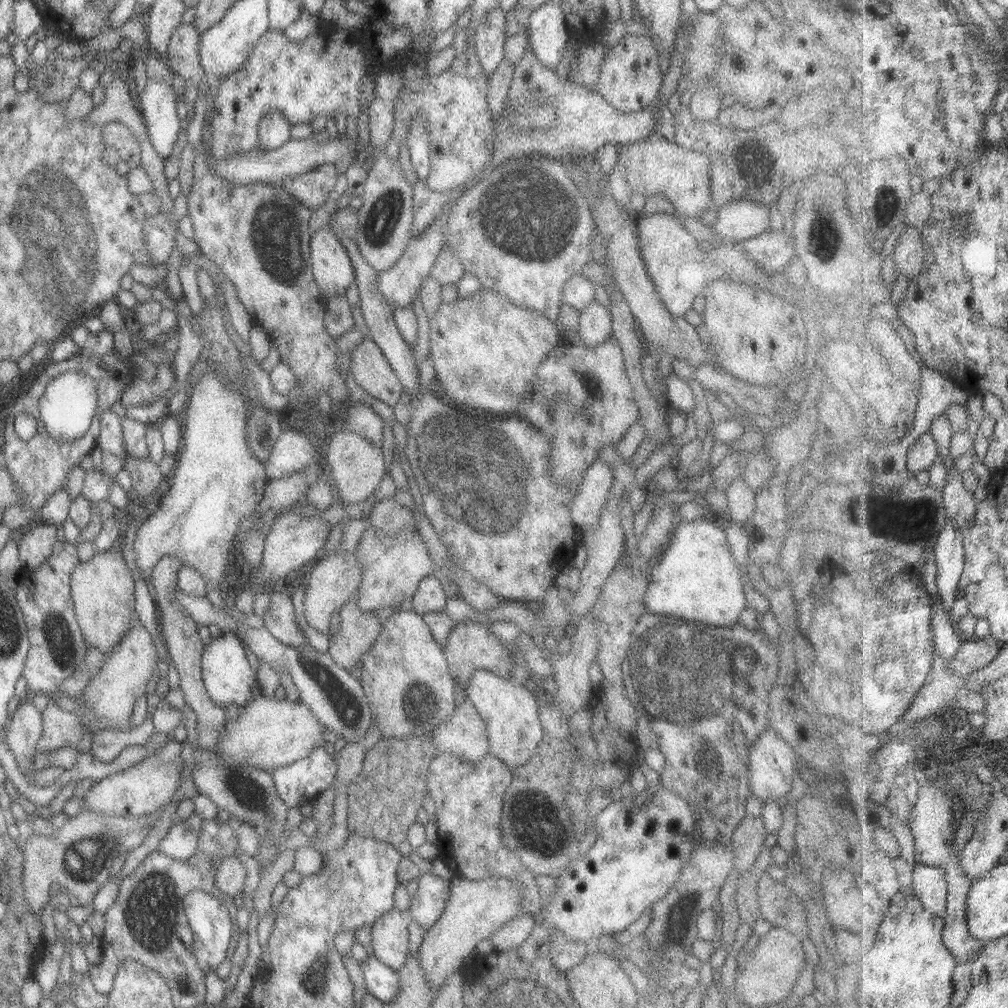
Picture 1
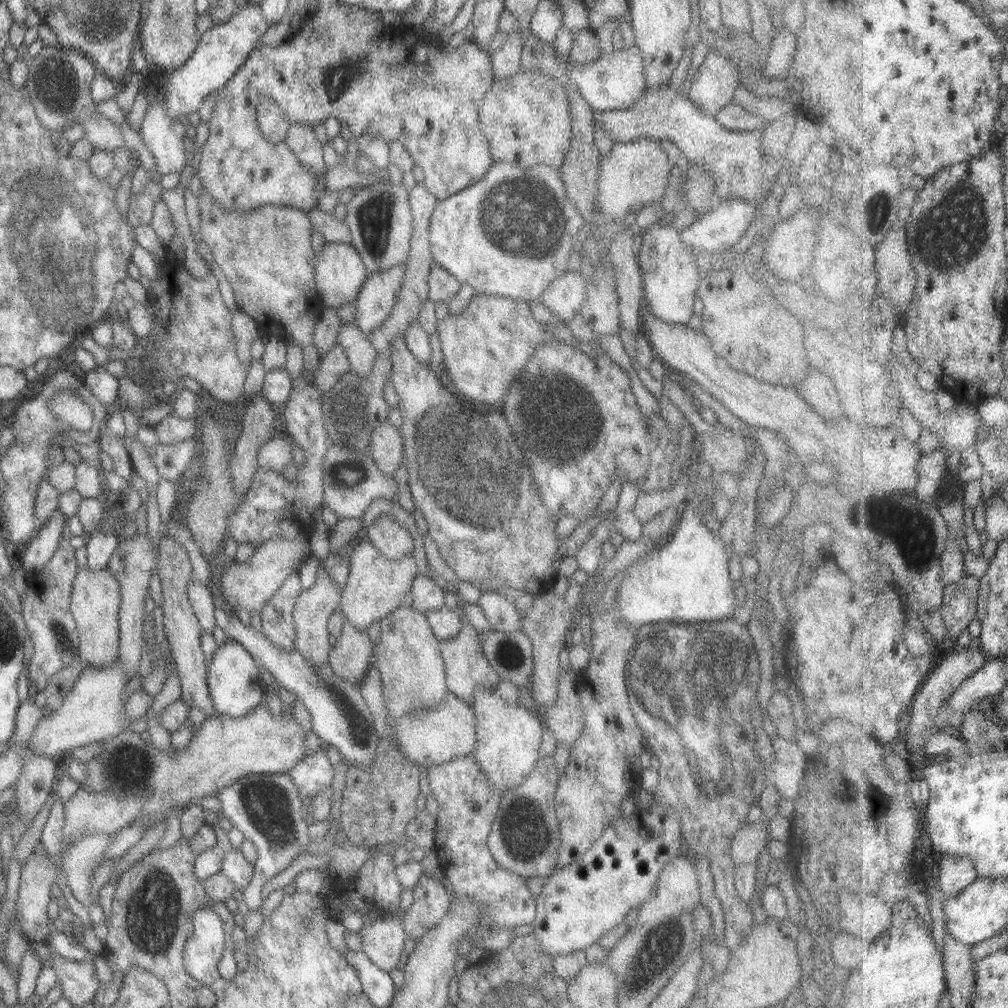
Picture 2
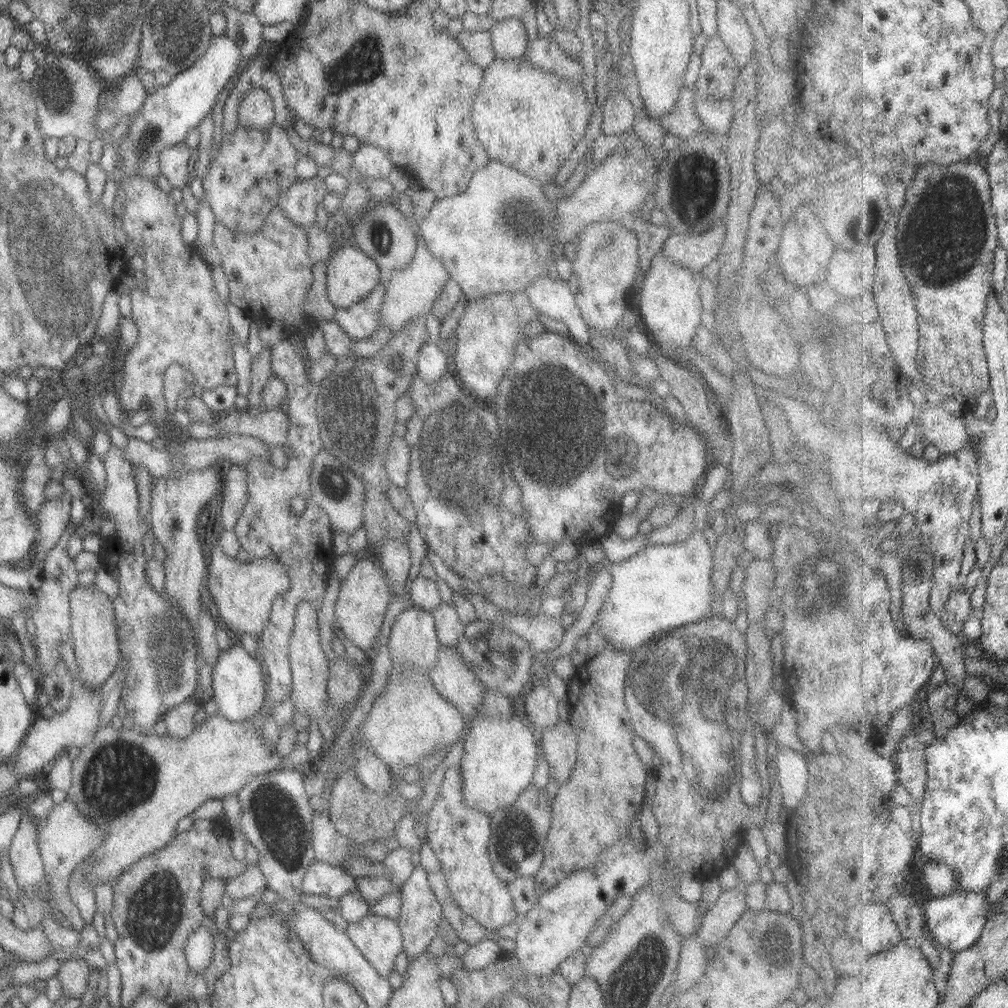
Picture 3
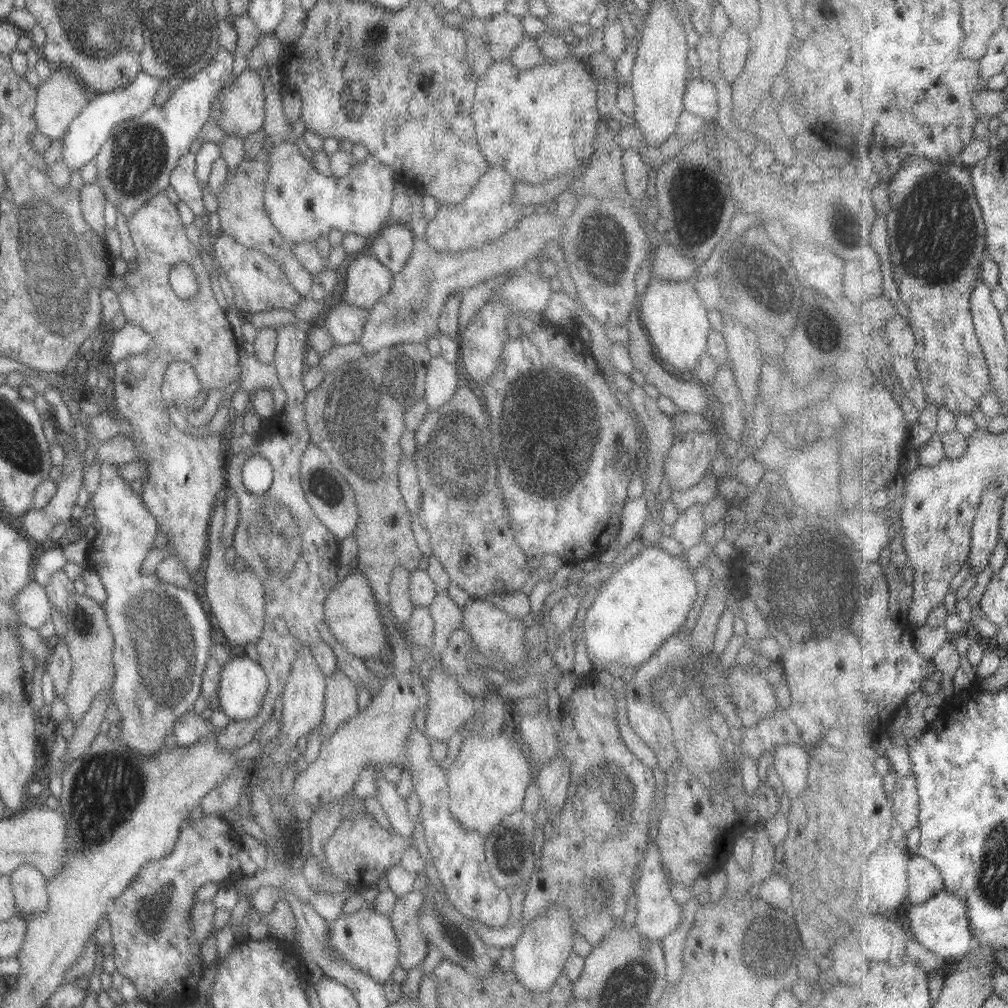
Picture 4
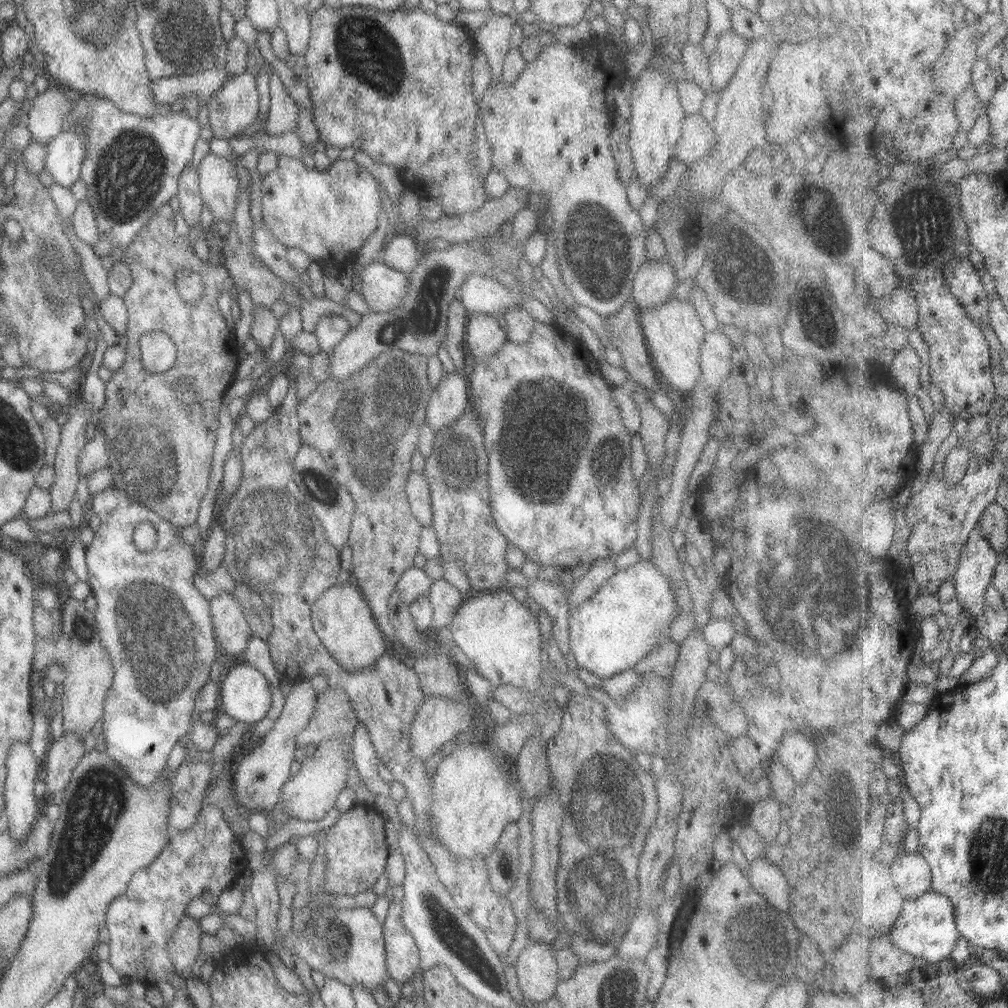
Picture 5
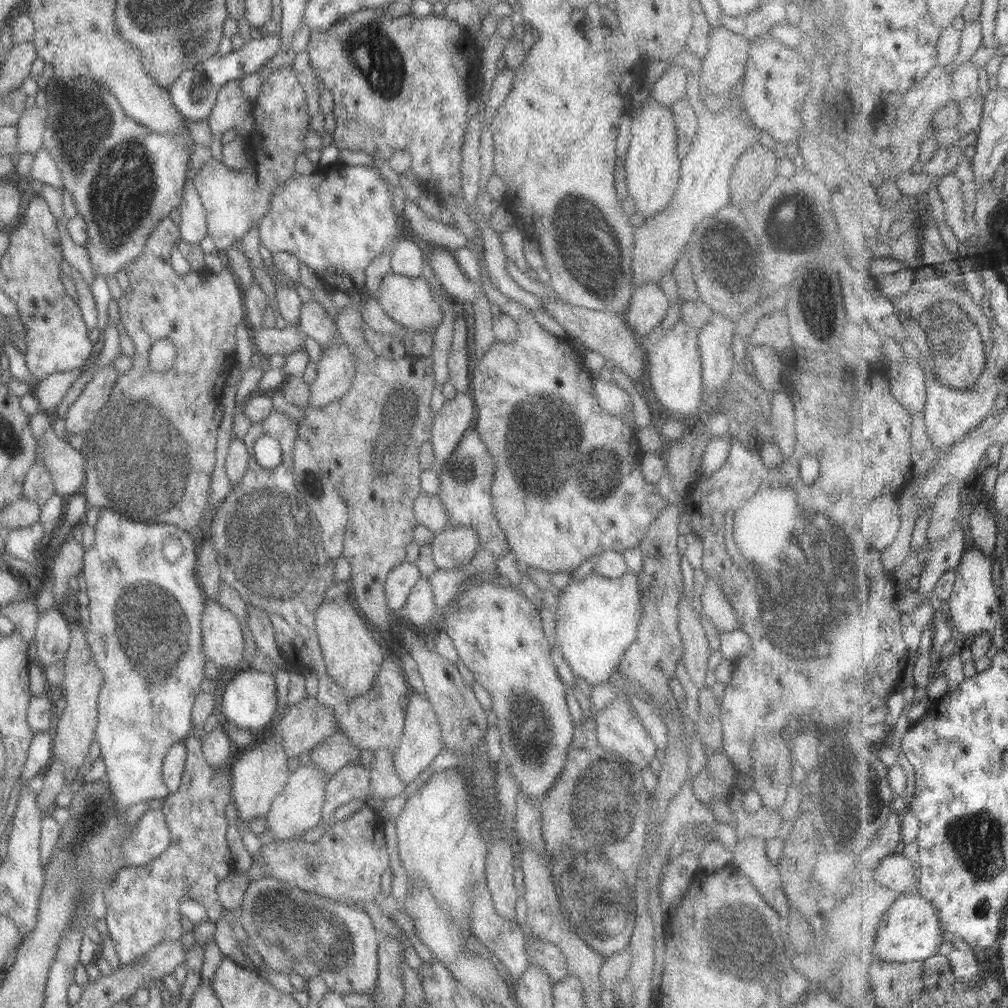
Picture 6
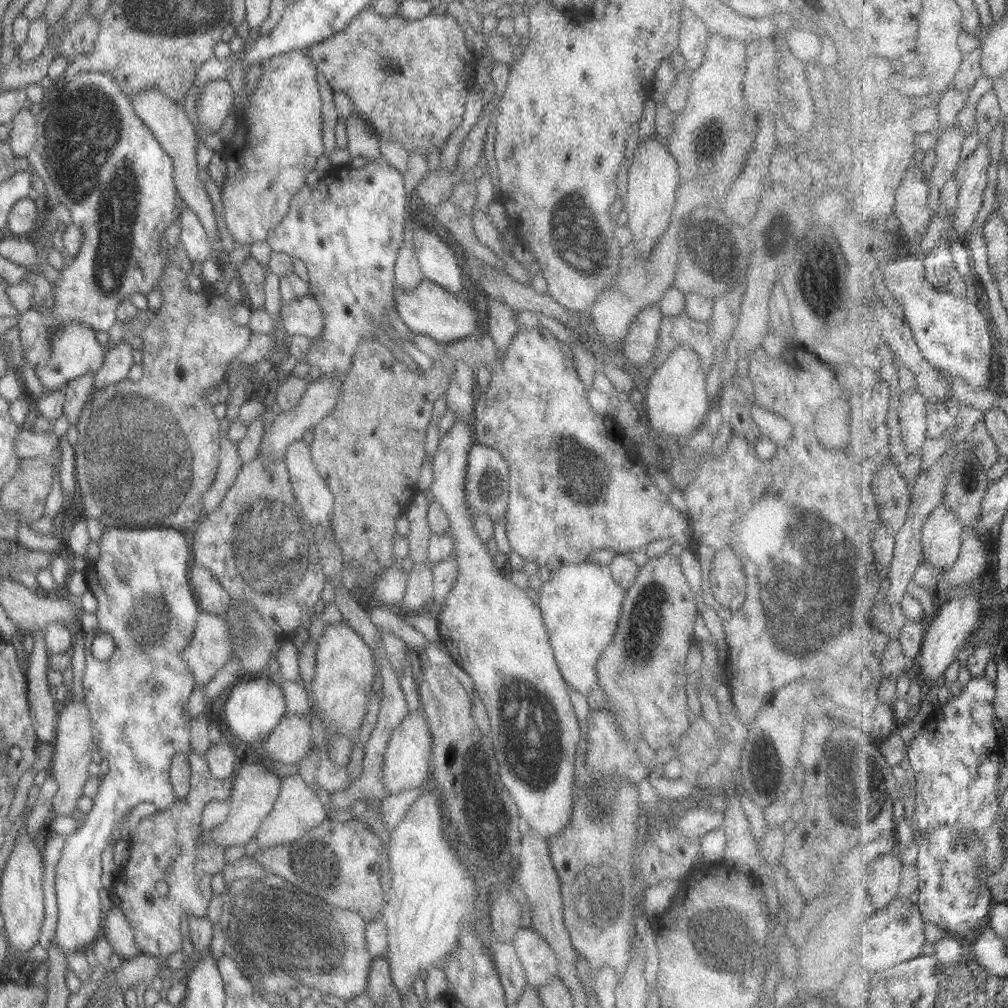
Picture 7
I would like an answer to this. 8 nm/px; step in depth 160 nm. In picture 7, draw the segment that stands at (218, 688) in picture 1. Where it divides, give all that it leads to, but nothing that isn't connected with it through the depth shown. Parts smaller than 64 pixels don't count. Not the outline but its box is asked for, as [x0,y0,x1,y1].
[225,674,284,744]

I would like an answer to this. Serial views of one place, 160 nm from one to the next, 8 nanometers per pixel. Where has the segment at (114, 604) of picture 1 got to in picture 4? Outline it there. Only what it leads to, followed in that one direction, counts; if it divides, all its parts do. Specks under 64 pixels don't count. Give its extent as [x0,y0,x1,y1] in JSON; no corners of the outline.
[63,594,114,726]

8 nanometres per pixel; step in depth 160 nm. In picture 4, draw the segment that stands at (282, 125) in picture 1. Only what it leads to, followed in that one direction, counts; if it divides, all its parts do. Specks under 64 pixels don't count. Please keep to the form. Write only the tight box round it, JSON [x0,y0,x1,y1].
[210,69,264,138]

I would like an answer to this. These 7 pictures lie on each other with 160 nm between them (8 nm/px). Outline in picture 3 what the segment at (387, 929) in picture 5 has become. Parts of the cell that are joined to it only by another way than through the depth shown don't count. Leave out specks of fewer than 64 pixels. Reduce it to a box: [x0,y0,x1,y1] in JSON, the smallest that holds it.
[395,865,442,961]

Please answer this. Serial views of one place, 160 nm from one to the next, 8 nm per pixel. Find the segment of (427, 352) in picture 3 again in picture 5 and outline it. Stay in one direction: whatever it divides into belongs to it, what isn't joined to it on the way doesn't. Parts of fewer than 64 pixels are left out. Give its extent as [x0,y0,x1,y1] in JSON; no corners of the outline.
[424,373,470,430]

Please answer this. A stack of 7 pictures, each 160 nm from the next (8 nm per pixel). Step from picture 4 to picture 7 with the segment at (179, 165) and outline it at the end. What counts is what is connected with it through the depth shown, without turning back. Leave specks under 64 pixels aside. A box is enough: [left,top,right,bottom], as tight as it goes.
[177,208,217,265]

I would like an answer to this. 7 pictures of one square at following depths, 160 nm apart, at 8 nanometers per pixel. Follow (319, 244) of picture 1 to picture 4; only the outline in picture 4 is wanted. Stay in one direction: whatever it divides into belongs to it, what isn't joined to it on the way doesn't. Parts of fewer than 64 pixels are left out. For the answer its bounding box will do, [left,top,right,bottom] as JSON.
[341,255,391,311]

